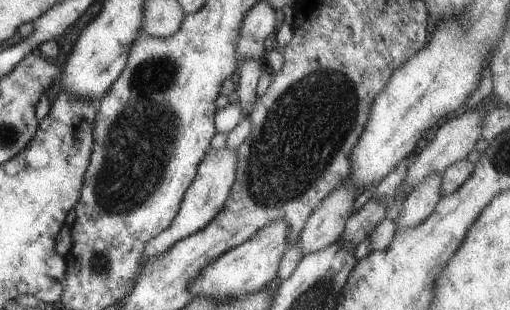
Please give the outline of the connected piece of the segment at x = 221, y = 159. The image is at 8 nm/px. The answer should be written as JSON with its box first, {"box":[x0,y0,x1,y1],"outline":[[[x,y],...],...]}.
{"box":[140,147,237,269],"outline":[[[223,147],[210,148],[207,151],[197,168],[195,179],[186,189],[175,219],[173,219],[168,228],[165,228],[145,246],[140,261],[140,269],[149,258],[164,254],[180,239],[186,238],[211,223],[211,220],[223,209],[229,192],[235,183],[237,162],[236,149],[232,150],[231,148]]]}

